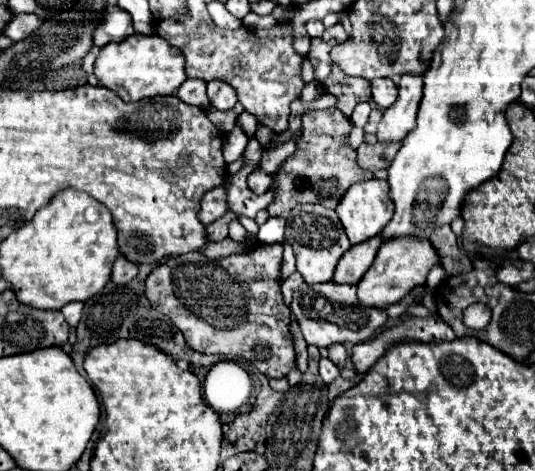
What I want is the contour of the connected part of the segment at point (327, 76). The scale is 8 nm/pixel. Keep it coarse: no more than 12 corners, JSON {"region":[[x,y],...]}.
{"region":[[342,26],[312,38],[306,58],[316,82],[334,94],[350,118],[358,102],[372,98],[368,80],[332,64],[330,50],[348,38]]}

